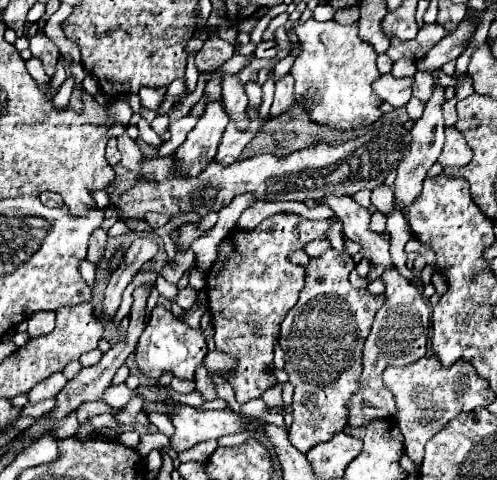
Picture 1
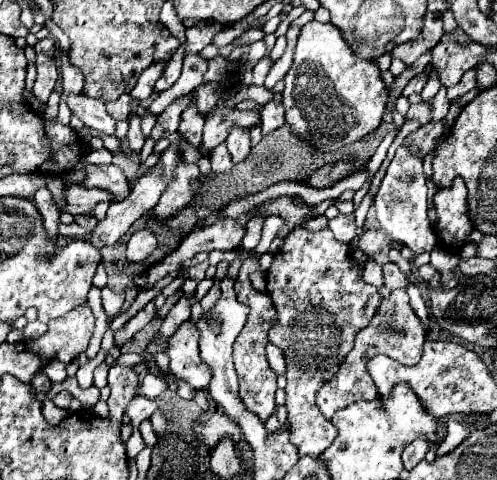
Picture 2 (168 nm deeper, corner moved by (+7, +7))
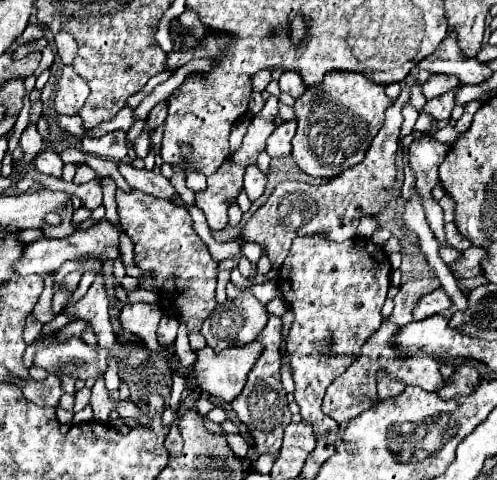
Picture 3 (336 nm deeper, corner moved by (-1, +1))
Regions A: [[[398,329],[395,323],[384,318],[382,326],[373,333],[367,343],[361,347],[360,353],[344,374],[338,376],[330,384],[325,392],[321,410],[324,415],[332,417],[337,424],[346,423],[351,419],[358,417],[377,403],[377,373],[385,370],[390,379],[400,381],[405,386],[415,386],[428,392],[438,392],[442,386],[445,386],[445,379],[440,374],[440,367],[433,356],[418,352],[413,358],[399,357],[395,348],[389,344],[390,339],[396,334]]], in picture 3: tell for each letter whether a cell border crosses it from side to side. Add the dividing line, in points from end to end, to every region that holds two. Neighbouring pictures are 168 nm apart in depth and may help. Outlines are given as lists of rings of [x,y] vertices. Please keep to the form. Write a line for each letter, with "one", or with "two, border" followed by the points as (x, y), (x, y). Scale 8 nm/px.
A: one

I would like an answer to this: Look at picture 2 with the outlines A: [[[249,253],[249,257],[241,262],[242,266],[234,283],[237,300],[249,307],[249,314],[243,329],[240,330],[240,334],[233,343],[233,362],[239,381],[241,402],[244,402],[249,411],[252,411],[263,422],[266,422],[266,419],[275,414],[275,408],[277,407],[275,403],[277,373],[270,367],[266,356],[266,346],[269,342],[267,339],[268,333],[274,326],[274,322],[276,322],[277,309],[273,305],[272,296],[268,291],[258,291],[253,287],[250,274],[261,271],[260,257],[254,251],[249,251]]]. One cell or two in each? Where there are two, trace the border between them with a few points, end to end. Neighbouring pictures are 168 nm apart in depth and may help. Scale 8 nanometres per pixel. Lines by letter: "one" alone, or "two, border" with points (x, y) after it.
A: one

